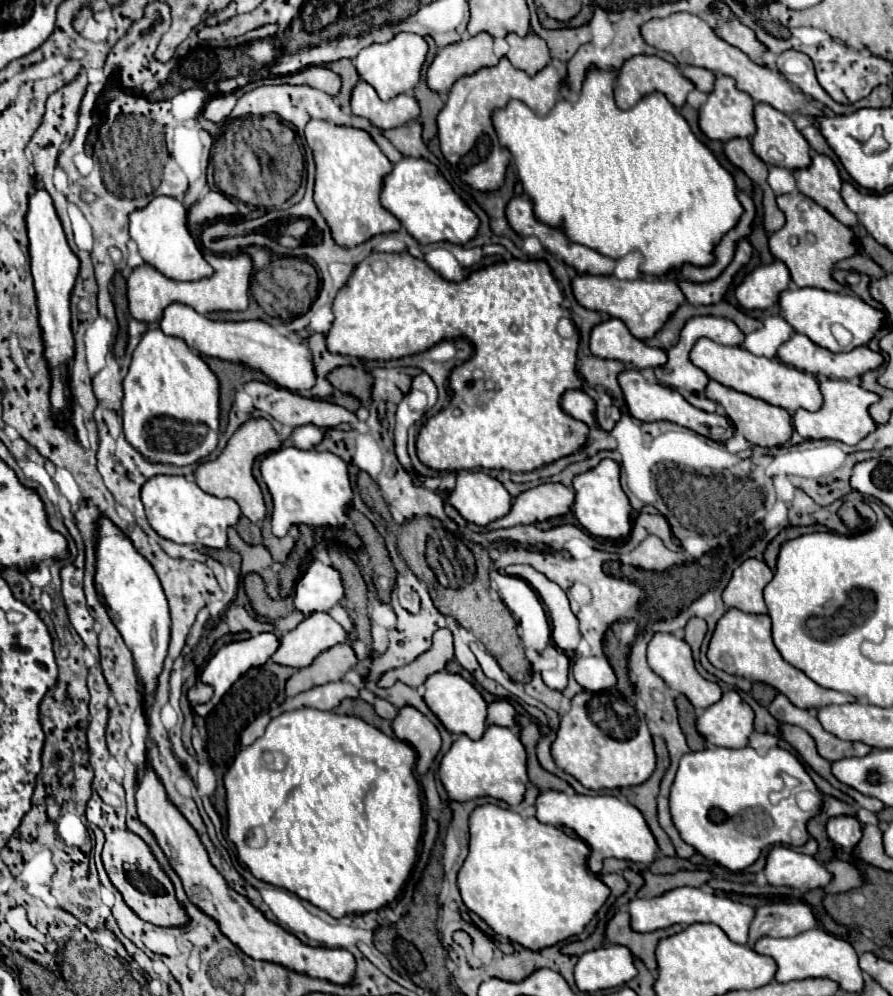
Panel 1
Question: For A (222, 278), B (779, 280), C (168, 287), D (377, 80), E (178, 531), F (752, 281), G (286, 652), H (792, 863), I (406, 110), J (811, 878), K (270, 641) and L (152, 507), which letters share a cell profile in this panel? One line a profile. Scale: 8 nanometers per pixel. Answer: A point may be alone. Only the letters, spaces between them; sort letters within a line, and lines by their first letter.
A C
B F
D
E L
G
H J
I
K

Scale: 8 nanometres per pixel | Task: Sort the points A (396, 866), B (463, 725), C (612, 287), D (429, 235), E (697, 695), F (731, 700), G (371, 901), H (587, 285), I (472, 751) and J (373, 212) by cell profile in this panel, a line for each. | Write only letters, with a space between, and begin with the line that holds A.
A G
B
C H
D
E
F
I
J

